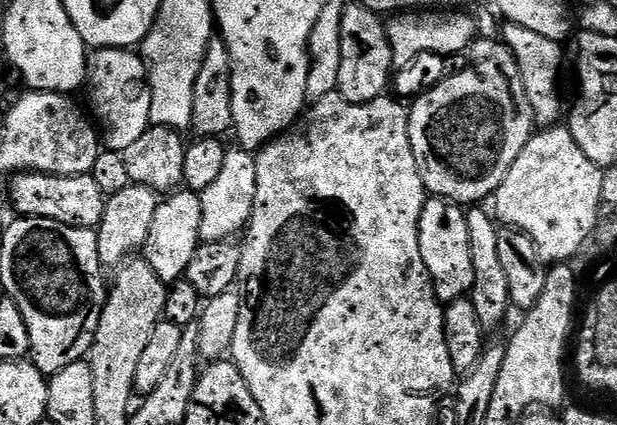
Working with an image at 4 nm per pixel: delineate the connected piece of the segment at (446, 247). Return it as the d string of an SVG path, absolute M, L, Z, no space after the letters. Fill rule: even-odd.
M432 196L431 198L425 199L424 209L422 210L422 218L418 222L418 246L422 250L422 262L426 262L426 270L430 274L432 279L432 285L436 291L436 296L440 300L441 304L447 305L451 300L462 300L465 299L471 293L472 283L474 282L474 258L470 254L470 230L468 229L468 213L461 205L457 204L454 200L443 200L440 196Z

